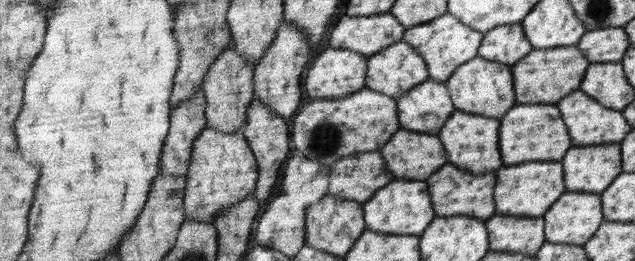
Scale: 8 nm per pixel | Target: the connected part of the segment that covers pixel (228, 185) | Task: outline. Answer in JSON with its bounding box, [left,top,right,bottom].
[185,128,259,223]

